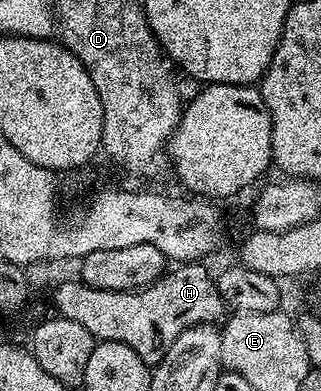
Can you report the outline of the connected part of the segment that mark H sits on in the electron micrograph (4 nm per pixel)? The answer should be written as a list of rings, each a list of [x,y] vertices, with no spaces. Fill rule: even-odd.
[[[201,261],[175,265],[174,271],[163,273],[142,290],[92,288],[80,280],[62,282],[54,290],[54,306],[58,309],[55,311],[57,317],[88,328],[98,342],[128,344],[140,360],[156,364],[180,332],[202,323],[217,323],[217,318],[223,317],[224,303],[215,275],[202,266],[205,265]]]

